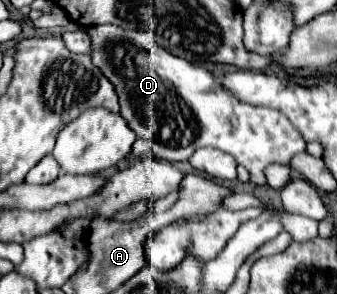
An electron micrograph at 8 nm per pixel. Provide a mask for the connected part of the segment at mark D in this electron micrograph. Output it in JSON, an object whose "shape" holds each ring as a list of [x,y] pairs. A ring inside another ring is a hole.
{"shape":[[[98,25],[90,27],[88,35],[94,45],[92,61],[94,65],[106,75],[106,79],[114,85],[118,97],[120,97],[120,113],[130,125],[130,129],[146,139],[150,143],[150,149],[158,159],[176,163],[176,161],[188,161],[190,155],[196,149],[202,147],[214,147],[220,149],[236,159],[238,165],[244,165],[250,175],[252,183],[262,185],[264,179],[264,167],[270,163],[282,163],[286,165],[296,153],[304,151],[306,143],[302,141],[302,135],[282,117],[282,113],[274,109],[262,109],[256,105],[248,105],[240,99],[236,99],[218,77],[214,77],[202,63],[192,63],[180,57],[174,57],[172,53],[164,51],[156,45],[156,41],[148,33],[126,33],[124,29],[118,29],[116,25]]]}

